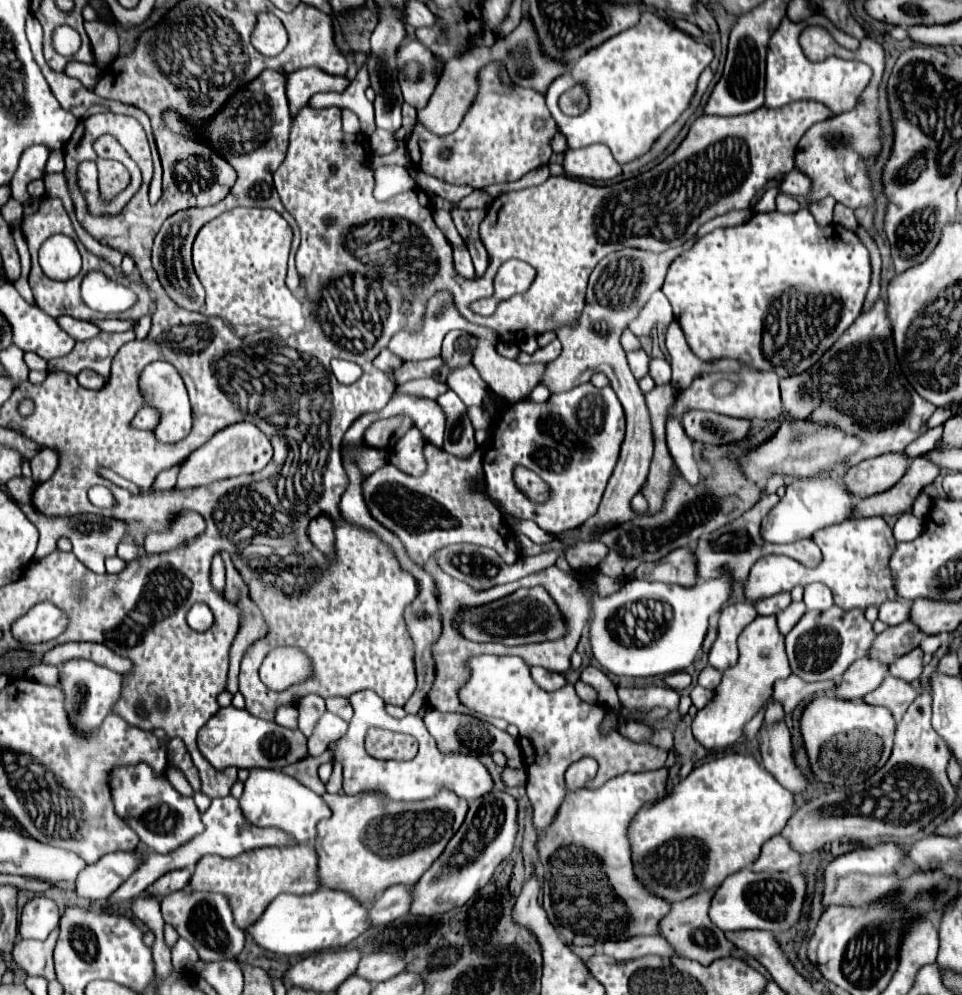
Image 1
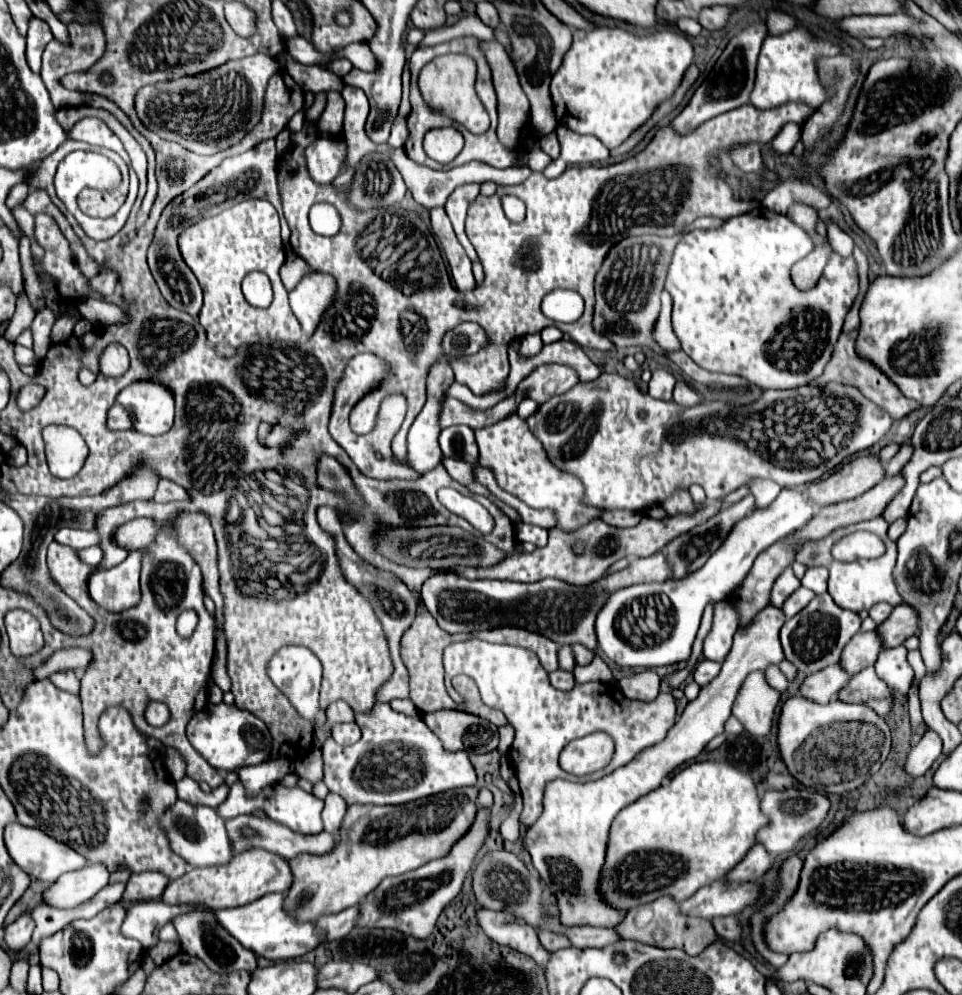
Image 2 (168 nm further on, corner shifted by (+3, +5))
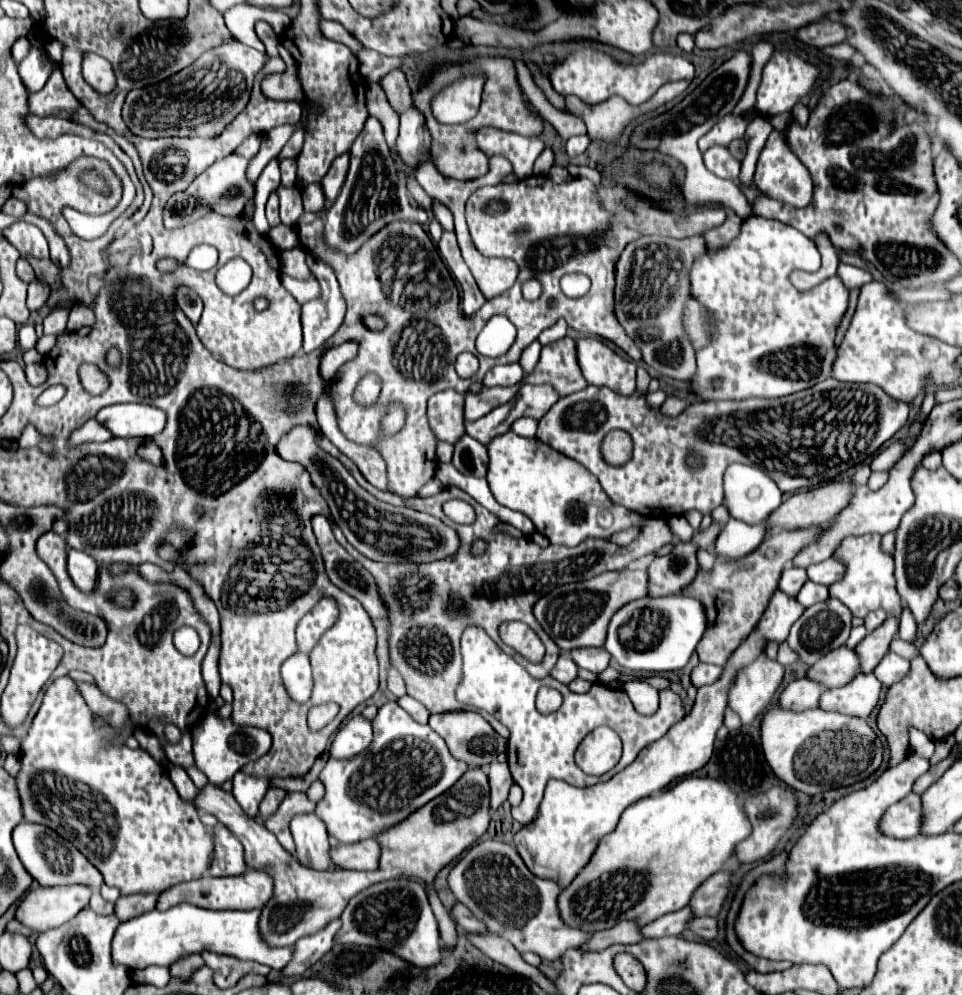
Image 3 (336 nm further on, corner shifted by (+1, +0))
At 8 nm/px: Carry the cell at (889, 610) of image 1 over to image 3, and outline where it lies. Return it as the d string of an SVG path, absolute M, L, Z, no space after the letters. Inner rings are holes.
M880 609L878 611L872 611L872 613L866 615L866 623L864 625L866 625L868 631L874 631L876 627L880 627L886 621L886 617L888 617L886 611L880 611Z

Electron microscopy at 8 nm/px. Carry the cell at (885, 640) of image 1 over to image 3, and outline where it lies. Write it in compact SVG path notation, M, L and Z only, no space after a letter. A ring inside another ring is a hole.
M848 647L830 651L828 655L824 655L824 659L808 669L808 677L820 681L828 689L846 685L856 677L856 673L860 673L860 657L854 649Z

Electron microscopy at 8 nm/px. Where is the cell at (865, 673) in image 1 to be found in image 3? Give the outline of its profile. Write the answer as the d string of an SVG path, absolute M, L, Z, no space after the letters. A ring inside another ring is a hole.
M796 679L792 681L780 695L778 703L784 709L792 709L792 711L806 711L806 709L814 709L818 707L820 695L824 693L824 685L814 681L814 679Z

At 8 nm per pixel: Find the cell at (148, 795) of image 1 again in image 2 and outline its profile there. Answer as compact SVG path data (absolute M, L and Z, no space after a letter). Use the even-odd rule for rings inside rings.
M176 800L176 804L164 814L162 828L166 830L174 852L186 856L186 862L194 868L220 866L232 860L232 840L228 836L224 820L216 814L214 808L194 806L184 800Z

